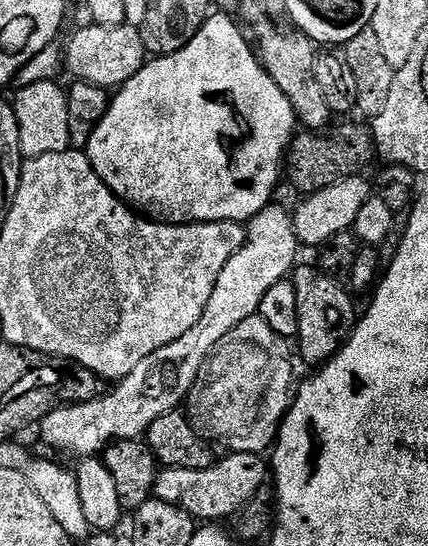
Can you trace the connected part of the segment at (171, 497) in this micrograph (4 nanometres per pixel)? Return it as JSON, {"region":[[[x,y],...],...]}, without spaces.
{"region":[[[231,452],[225,457],[227,460],[223,464],[218,462],[211,463],[209,468],[193,468],[184,470],[183,468],[163,467],[158,473],[154,483],[154,496],[157,499],[176,505],[177,508],[183,508],[189,516],[194,517],[198,522],[222,522],[218,520],[229,521],[236,513],[247,504],[249,500],[254,499],[263,491],[262,488],[268,484],[268,464],[262,461],[263,457],[257,452],[244,454],[243,452]]]}

